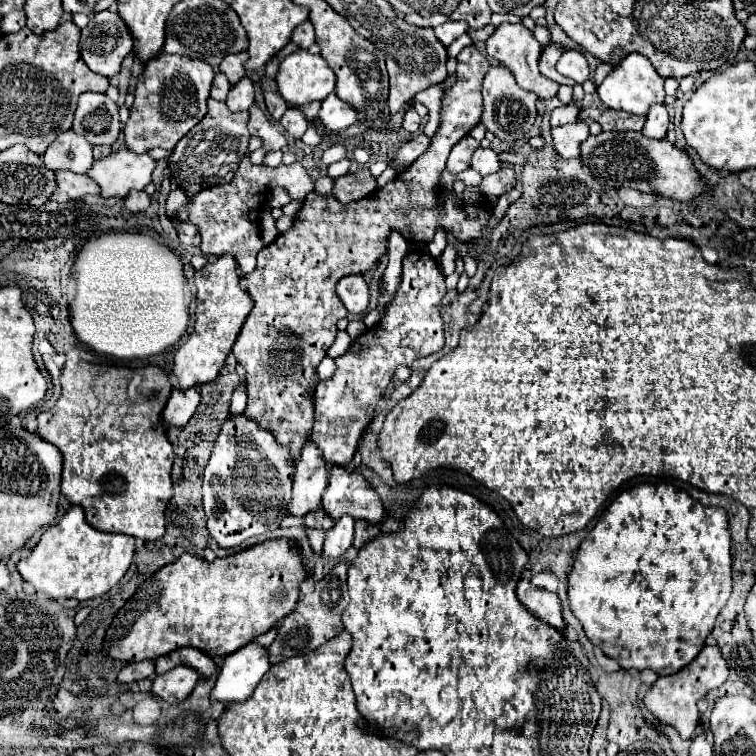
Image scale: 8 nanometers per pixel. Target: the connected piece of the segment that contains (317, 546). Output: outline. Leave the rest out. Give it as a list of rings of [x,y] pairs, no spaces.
[[[306,528],[306,533],[309,537],[314,554],[320,556],[322,554],[325,532],[321,529]]]

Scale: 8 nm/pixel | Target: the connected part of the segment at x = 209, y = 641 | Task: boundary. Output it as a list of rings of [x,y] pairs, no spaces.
[[[288,539],[264,541],[212,563],[186,553],[172,565],[156,571],[126,601],[106,633],[104,653],[126,663],[158,659],[180,647],[196,647],[210,657],[230,655],[248,645],[252,637],[270,631],[282,617],[296,609],[296,603],[300,599],[300,583],[306,579],[306,575],[308,573],[298,545],[296,541]]]

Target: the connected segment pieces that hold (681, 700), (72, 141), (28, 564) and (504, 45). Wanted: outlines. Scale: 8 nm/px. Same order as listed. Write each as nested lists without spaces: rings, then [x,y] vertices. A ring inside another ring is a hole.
[[[706,645],[696,655],[696,659],[690,665],[686,665],[682,671],[668,677],[658,677],[658,681],[644,695],[644,705],[662,725],[674,727],[682,739],[692,739],[700,729],[700,723],[698,723],[700,711],[696,703],[710,689],[720,687],[726,679],[728,679],[728,667],[726,667],[726,661],[722,659],[718,645]]]
[[[72,129],[58,135],[44,153],[44,165],[52,171],[86,173],[92,163],[92,145]]]
[[[74,505],[42,535],[30,557],[18,561],[18,573],[38,593],[48,595],[50,599],[74,597],[78,601],[86,601],[106,593],[126,575],[134,557],[134,541],[136,539],[130,535],[94,529],[86,521],[84,509]]]
[[[512,23],[498,25],[494,29],[494,33],[486,41],[486,51],[500,65],[504,65],[506,69],[512,71],[512,75],[516,77],[516,83],[522,89],[534,91],[540,99],[550,99],[550,97],[554,97],[558,93],[558,83],[540,75],[540,71],[538,71],[538,57],[542,53],[542,45],[536,41],[536,37],[532,35],[532,31],[528,31],[522,23],[520,25],[512,25]]]

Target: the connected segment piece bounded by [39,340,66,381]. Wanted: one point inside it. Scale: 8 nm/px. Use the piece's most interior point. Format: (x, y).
(53, 360)

